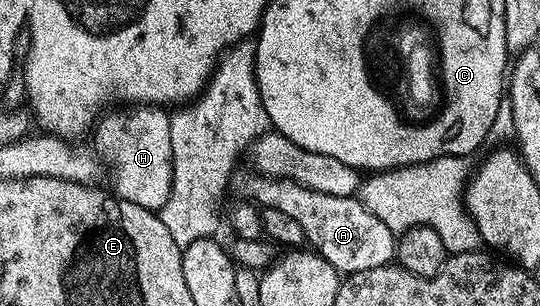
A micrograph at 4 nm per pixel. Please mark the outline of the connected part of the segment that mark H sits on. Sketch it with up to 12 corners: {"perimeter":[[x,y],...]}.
{"perimeter":[[152,103],[95,121],[116,196],[158,211],[172,187],[170,114]]}

